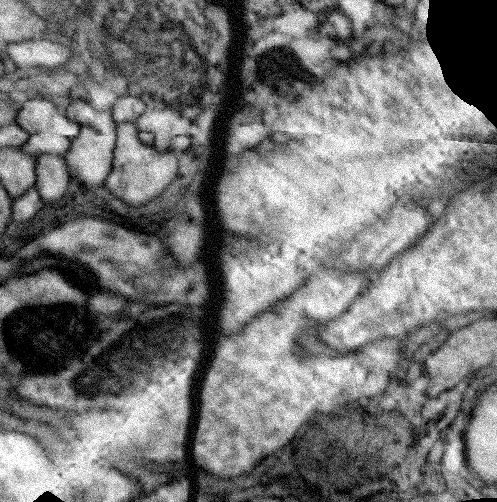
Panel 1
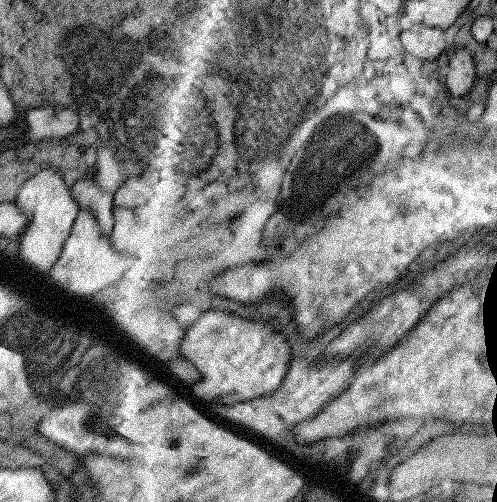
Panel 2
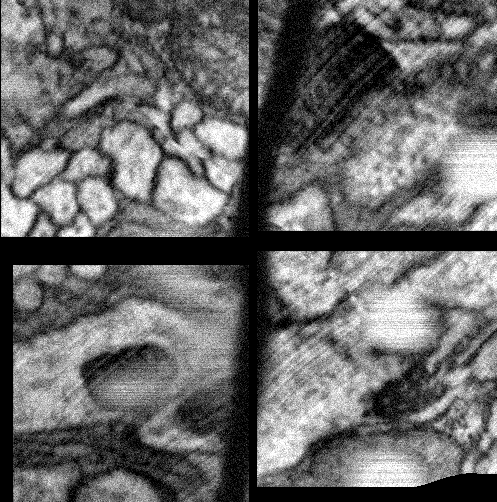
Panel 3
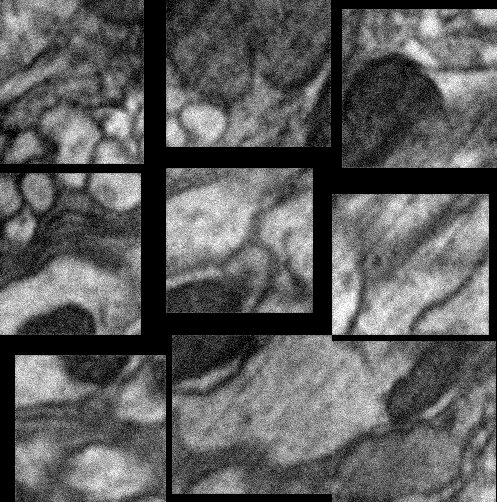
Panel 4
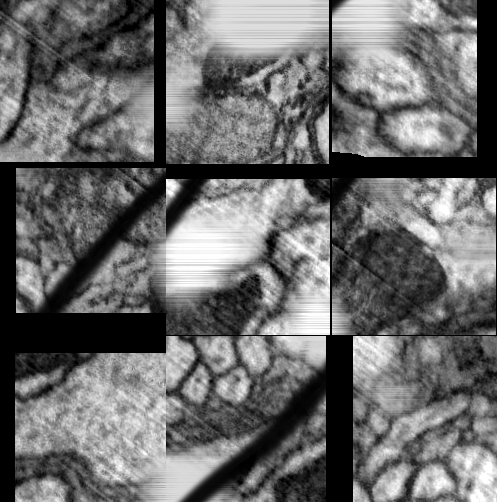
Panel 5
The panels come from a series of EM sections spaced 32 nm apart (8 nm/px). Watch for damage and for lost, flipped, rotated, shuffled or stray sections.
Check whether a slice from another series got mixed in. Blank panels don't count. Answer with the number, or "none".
none

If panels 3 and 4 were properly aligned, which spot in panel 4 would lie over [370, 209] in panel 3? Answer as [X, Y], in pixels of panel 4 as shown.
[388, 254]

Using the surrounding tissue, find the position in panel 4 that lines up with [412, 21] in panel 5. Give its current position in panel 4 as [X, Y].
[143, 417]

